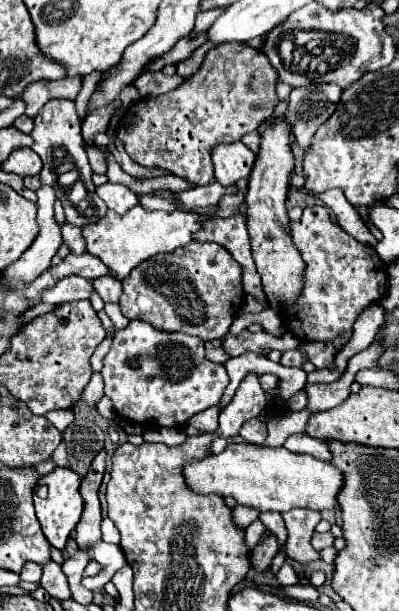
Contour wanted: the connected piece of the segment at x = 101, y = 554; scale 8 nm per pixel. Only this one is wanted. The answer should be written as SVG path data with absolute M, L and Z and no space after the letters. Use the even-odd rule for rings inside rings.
M99 542L99 546L93 546L91 552L93 552L93 560L101 564L101 570L93 578L83 578L83 586L89 590L97 590L103 588L113 578L113 574L125 564L125 554L119 546L107 542Z

